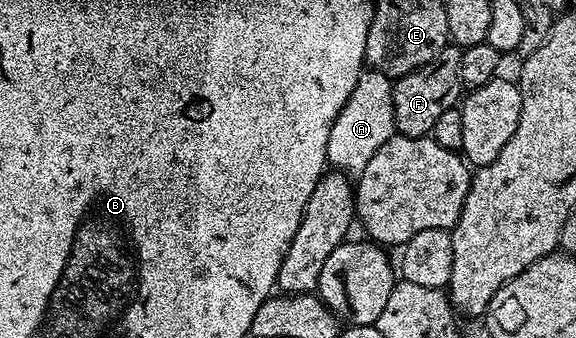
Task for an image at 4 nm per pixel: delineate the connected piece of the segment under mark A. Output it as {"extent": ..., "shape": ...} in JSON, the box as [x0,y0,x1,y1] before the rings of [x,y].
{"extent":[328,71,396,175],"shape":[[[375,71],[361,72],[346,107],[334,119],[328,136],[328,165],[333,170],[349,175],[359,175],[374,159],[374,151],[382,147],[396,133],[394,123],[394,95],[392,94],[393,78]]]}

